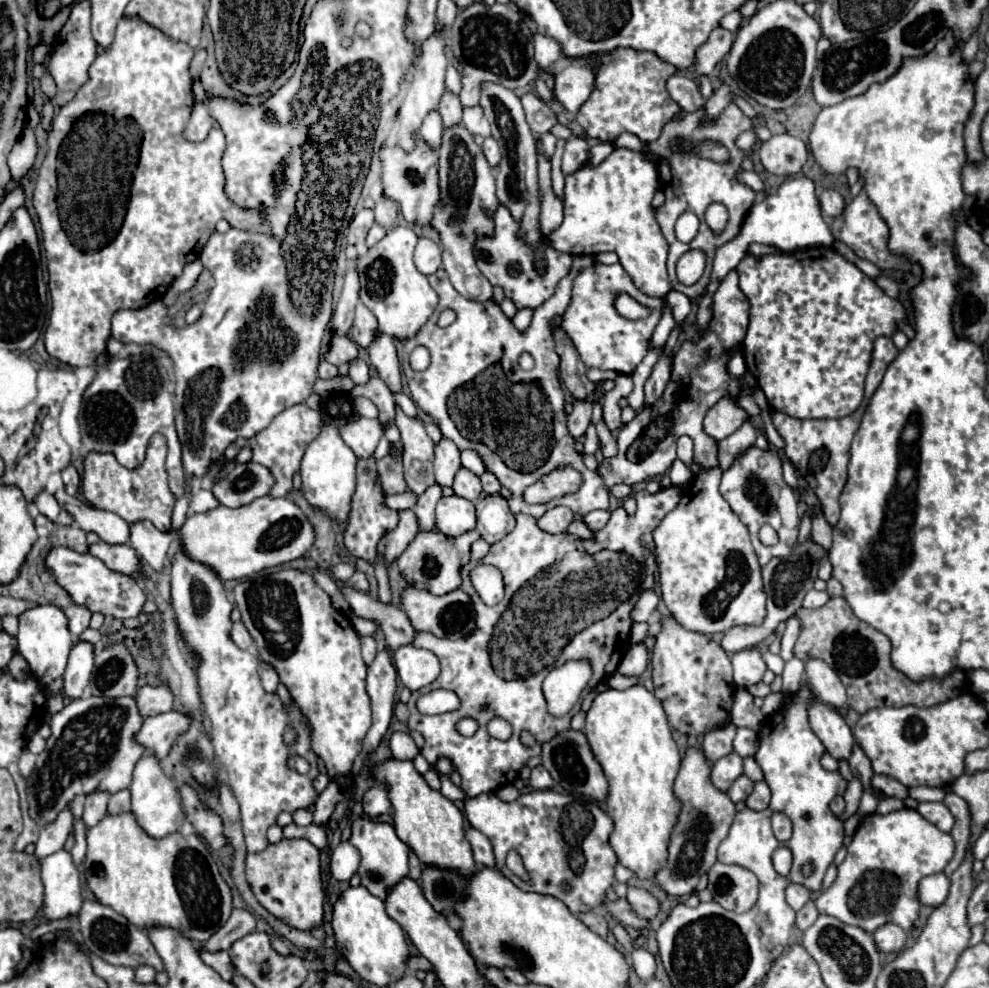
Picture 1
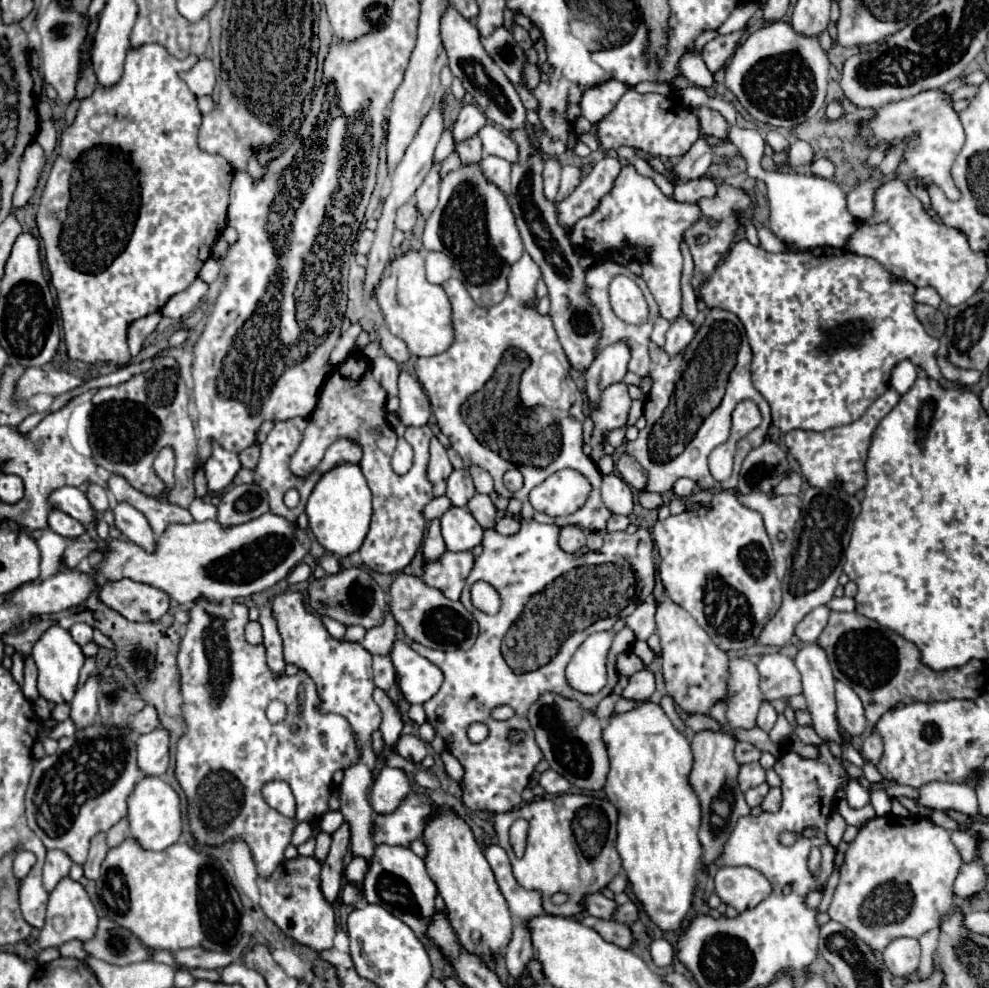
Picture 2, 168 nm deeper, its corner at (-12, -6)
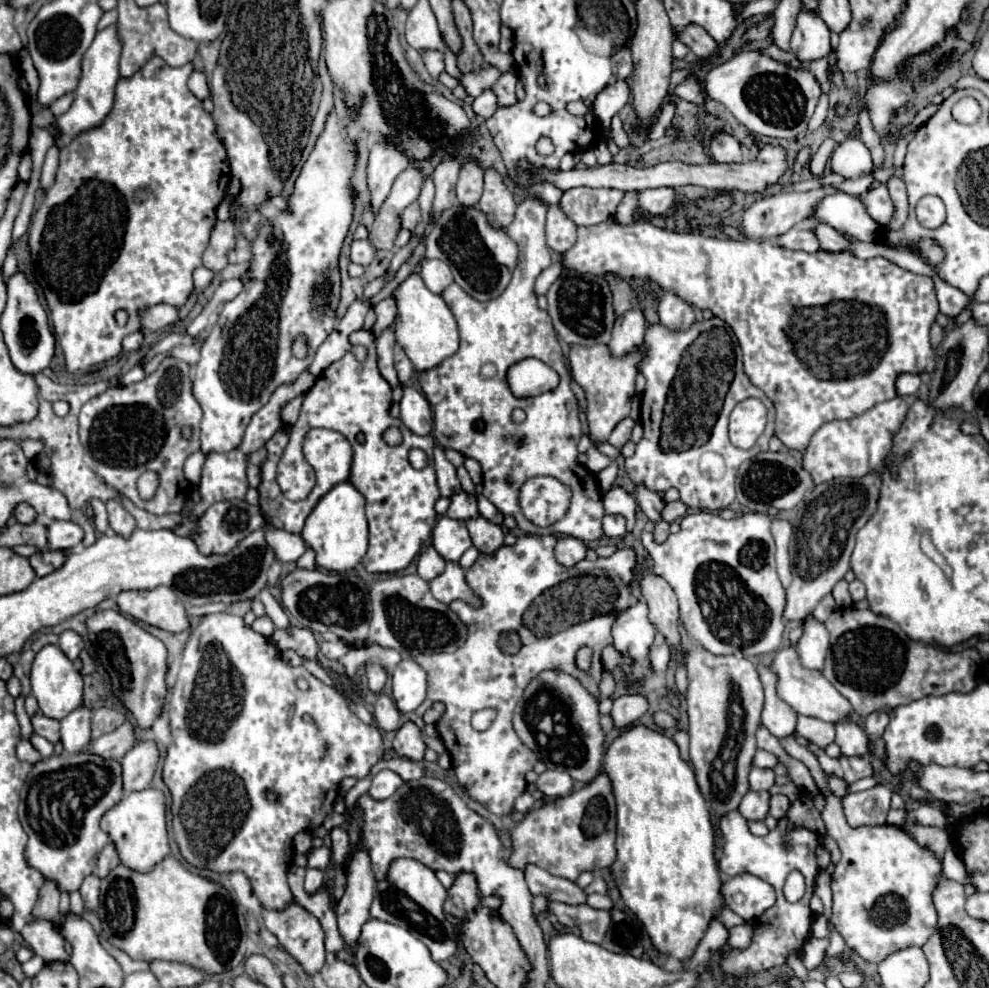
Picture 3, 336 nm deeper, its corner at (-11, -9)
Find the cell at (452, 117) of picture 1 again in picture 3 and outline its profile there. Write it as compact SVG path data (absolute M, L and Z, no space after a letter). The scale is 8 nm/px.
M465 163L457 181L457 201L463 207L475 207L483 193L483 171L475 163Z

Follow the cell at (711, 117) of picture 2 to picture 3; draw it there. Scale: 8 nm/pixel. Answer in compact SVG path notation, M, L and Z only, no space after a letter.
M727 133L717 135L711 141L709 151L711 151L711 157L715 163L741 163L743 161L739 141Z

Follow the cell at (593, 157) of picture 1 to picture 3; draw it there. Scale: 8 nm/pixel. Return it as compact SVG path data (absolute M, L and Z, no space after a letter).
M575 187L563 193L559 207L575 225L597 225L615 215L623 195L619 189Z

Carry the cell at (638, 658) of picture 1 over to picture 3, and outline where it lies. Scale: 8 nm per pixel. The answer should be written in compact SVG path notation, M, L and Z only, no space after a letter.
M623 695L613 701L611 719L617 729L627 729L647 711L647 699L641 695Z

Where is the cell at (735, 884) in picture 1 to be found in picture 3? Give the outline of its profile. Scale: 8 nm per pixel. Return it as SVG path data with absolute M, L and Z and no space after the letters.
M747 873L727 879L723 883L723 897L731 911L751 923L775 905L775 889L767 881Z

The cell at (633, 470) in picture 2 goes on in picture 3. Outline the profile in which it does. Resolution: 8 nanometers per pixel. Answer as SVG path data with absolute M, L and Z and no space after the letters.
M637 487L637 501L639 501L643 513L649 517L649 521L653 521L653 523L661 521L661 511L663 511L665 503L655 491L649 491L647 487Z

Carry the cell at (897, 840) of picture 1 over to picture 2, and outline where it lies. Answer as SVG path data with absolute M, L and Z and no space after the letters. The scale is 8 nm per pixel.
M894 814L882 818L876 816L858 830L846 850L844 866L840 868L840 882L828 908L828 916L844 924L866 944L872 944L874 950L884 950L900 936L920 938L924 932L936 928L948 914L954 898L952 882L956 880L960 868L962 858L952 844L948 830L934 824L930 818L898 818Z

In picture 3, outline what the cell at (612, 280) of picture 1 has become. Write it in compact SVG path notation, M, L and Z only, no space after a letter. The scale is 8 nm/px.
M605 275L605 279L611 283L611 291L613 291L613 299L615 299L615 313L623 315L623 311L631 309L631 299L637 297L637 293L625 281L619 281L611 275Z

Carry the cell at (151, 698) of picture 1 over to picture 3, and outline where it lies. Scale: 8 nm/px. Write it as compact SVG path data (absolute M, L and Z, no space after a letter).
M123 723L113 733L107 733L103 737L91 741L85 751L91 755L99 755L105 761L107 759L121 759L133 747L133 739L135 739L133 727L129 723Z

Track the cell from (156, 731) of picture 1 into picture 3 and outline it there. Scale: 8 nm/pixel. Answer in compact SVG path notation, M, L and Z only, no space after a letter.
M145 741L135 745L127 755L121 759L123 767L123 791L143 791L151 785L155 767L159 761L159 751L155 743Z

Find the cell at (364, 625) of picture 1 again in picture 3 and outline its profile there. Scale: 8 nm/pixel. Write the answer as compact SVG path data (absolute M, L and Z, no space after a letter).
M403 659L395 667L391 683L393 683L393 701L397 709L403 713L415 711L427 695L427 673L413 659Z

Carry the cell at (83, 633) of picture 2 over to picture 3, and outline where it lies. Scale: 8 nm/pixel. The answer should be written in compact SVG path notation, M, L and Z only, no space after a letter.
M63 631L63 633L59 635L59 649L61 649L71 661L75 661L75 659L79 657L81 649L83 649L83 641L81 641L81 637L79 637L75 631Z

